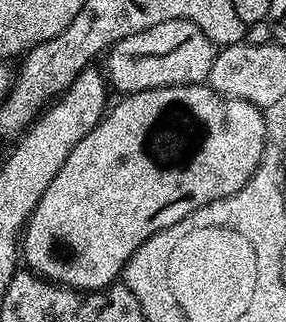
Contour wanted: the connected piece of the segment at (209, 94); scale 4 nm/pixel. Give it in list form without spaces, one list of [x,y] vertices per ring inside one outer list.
[[[193,83],[179,87],[157,87],[147,91],[136,91],[119,99],[122,100],[118,104],[115,102],[107,110],[102,117],[102,122],[96,125],[96,129],[92,129],[92,133],[88,133],[88,137],[84,137],[84,141],[80,141],[80,145],[76,145],[76,149],[72,149],[72,153],[68,153],[68,161],[64,161],[64,165],[60,165],[60,173],[56,173],[56,177],[52,177],[52,185],[48,185],[48,189],[44,189],[20,239],[20,255],[29,270],[52,283],[75,287],[77,291],[100,291],[103,287],[110,286],[121,276],[132,253],[136,253],[136,249],[140,249],[140,245],[145,239],[176,225],[176,221],[204,209],[204,205],[212,205],[212,201],[232,197],[232,193],[244,189],[244,185],[252,177],[252,173],[256,173],[268,142],[266,116],[259,108],[253,107],[248,101],[240,101],[216,93],[208,85]]]

